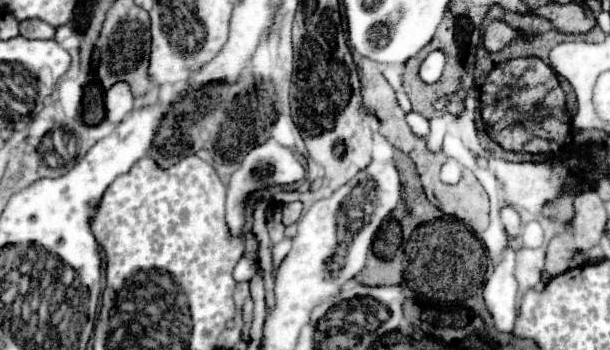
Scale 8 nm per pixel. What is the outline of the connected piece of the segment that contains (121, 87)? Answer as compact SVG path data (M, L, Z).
M117 81L111 85L105 93L105 109L107 109L107 119L109 121L123 121L135 107L135 97L131 93L129 83Z

